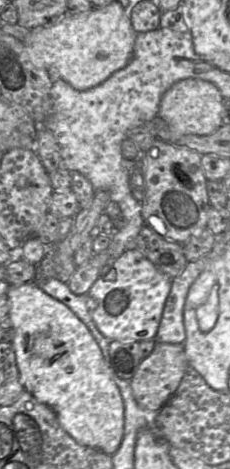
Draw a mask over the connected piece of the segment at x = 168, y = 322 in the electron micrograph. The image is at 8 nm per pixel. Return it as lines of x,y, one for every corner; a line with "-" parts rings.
208,257
187,263
183,272
172,279
159,328
155,337
157,342
183,344
186,339
183,312
191,285
208,265

